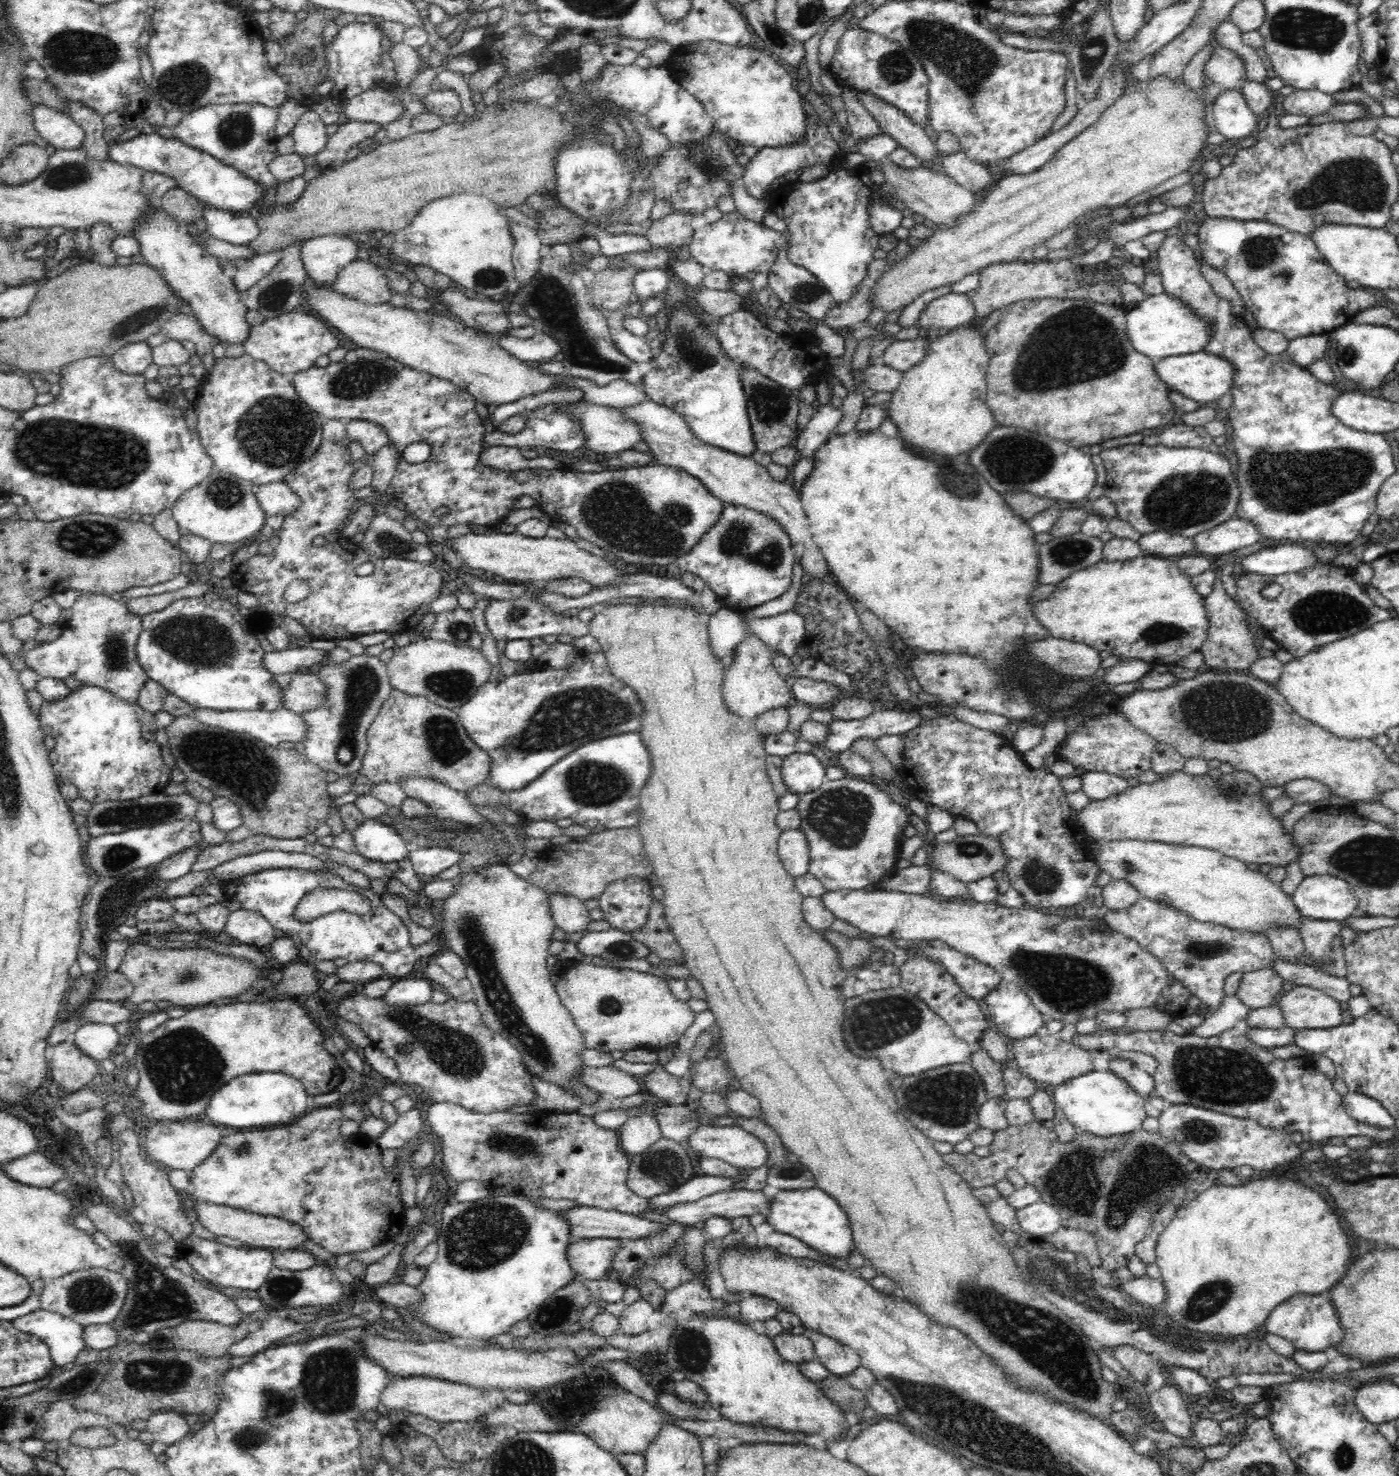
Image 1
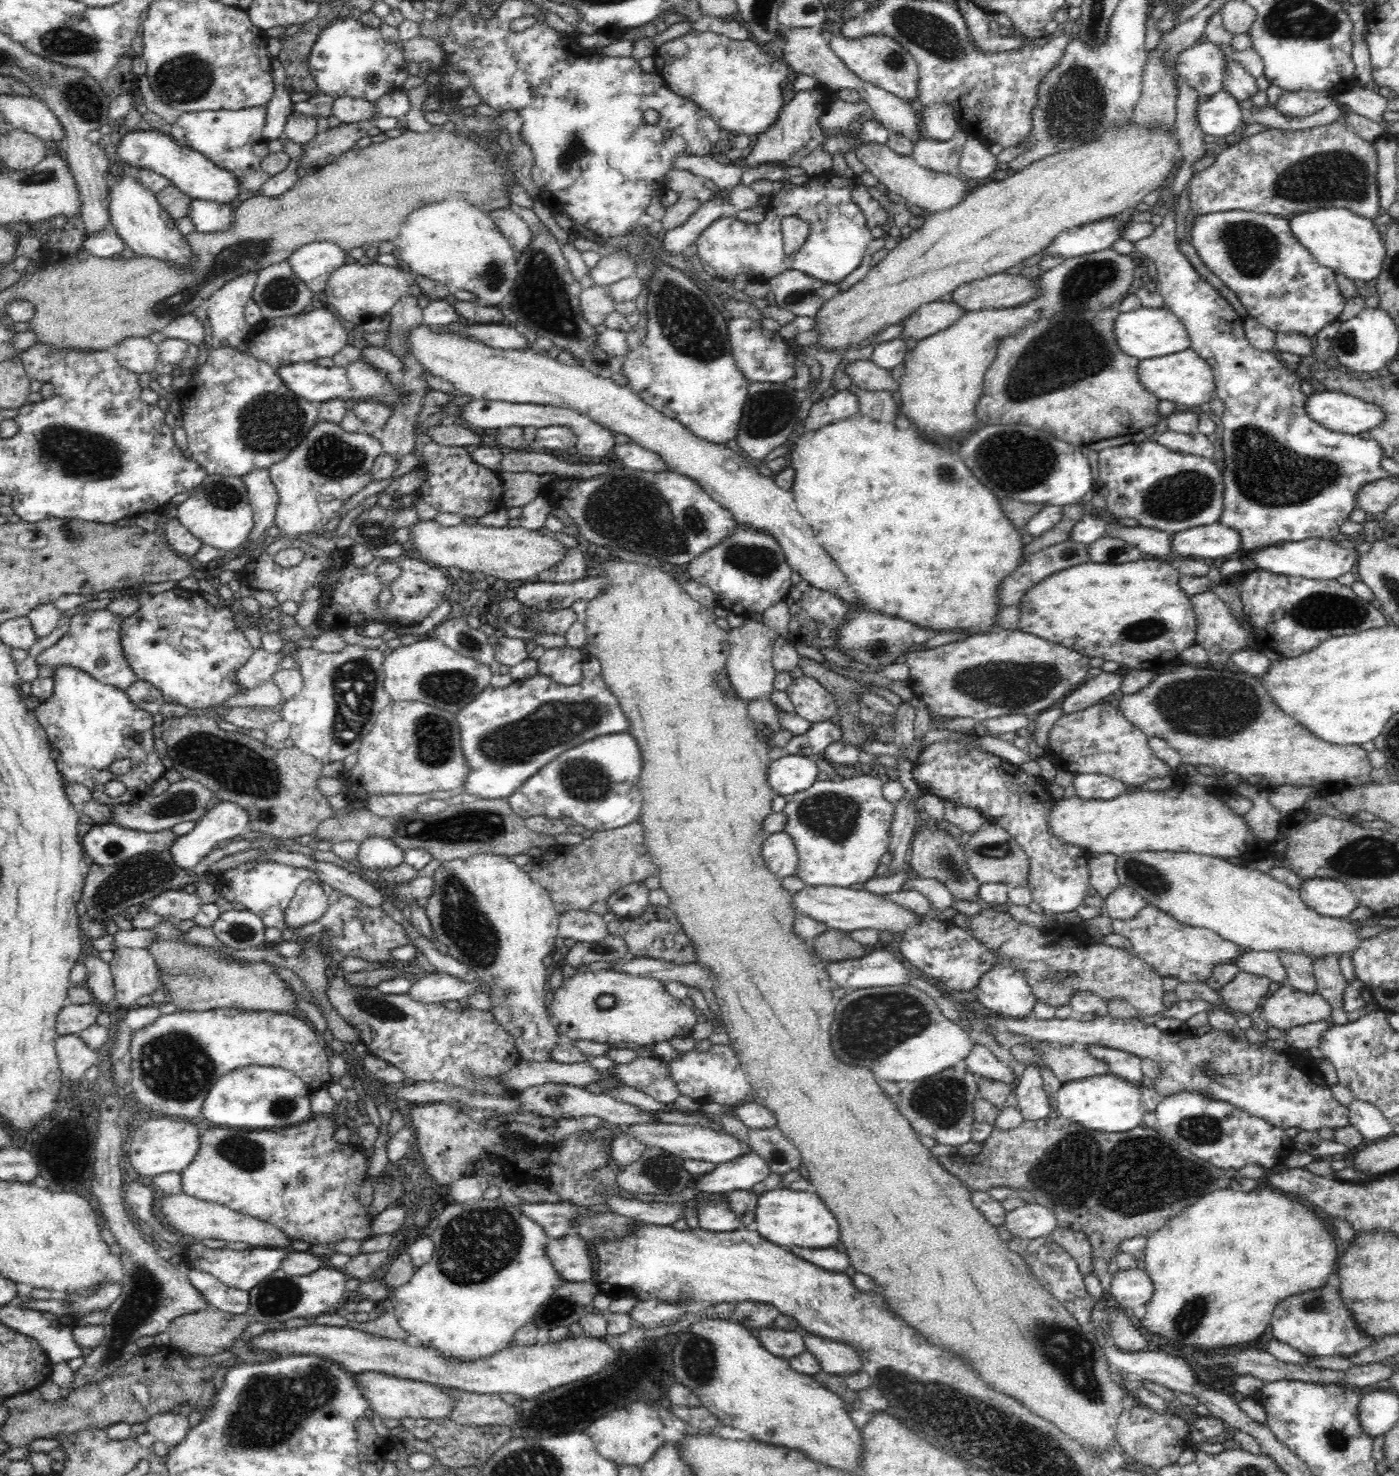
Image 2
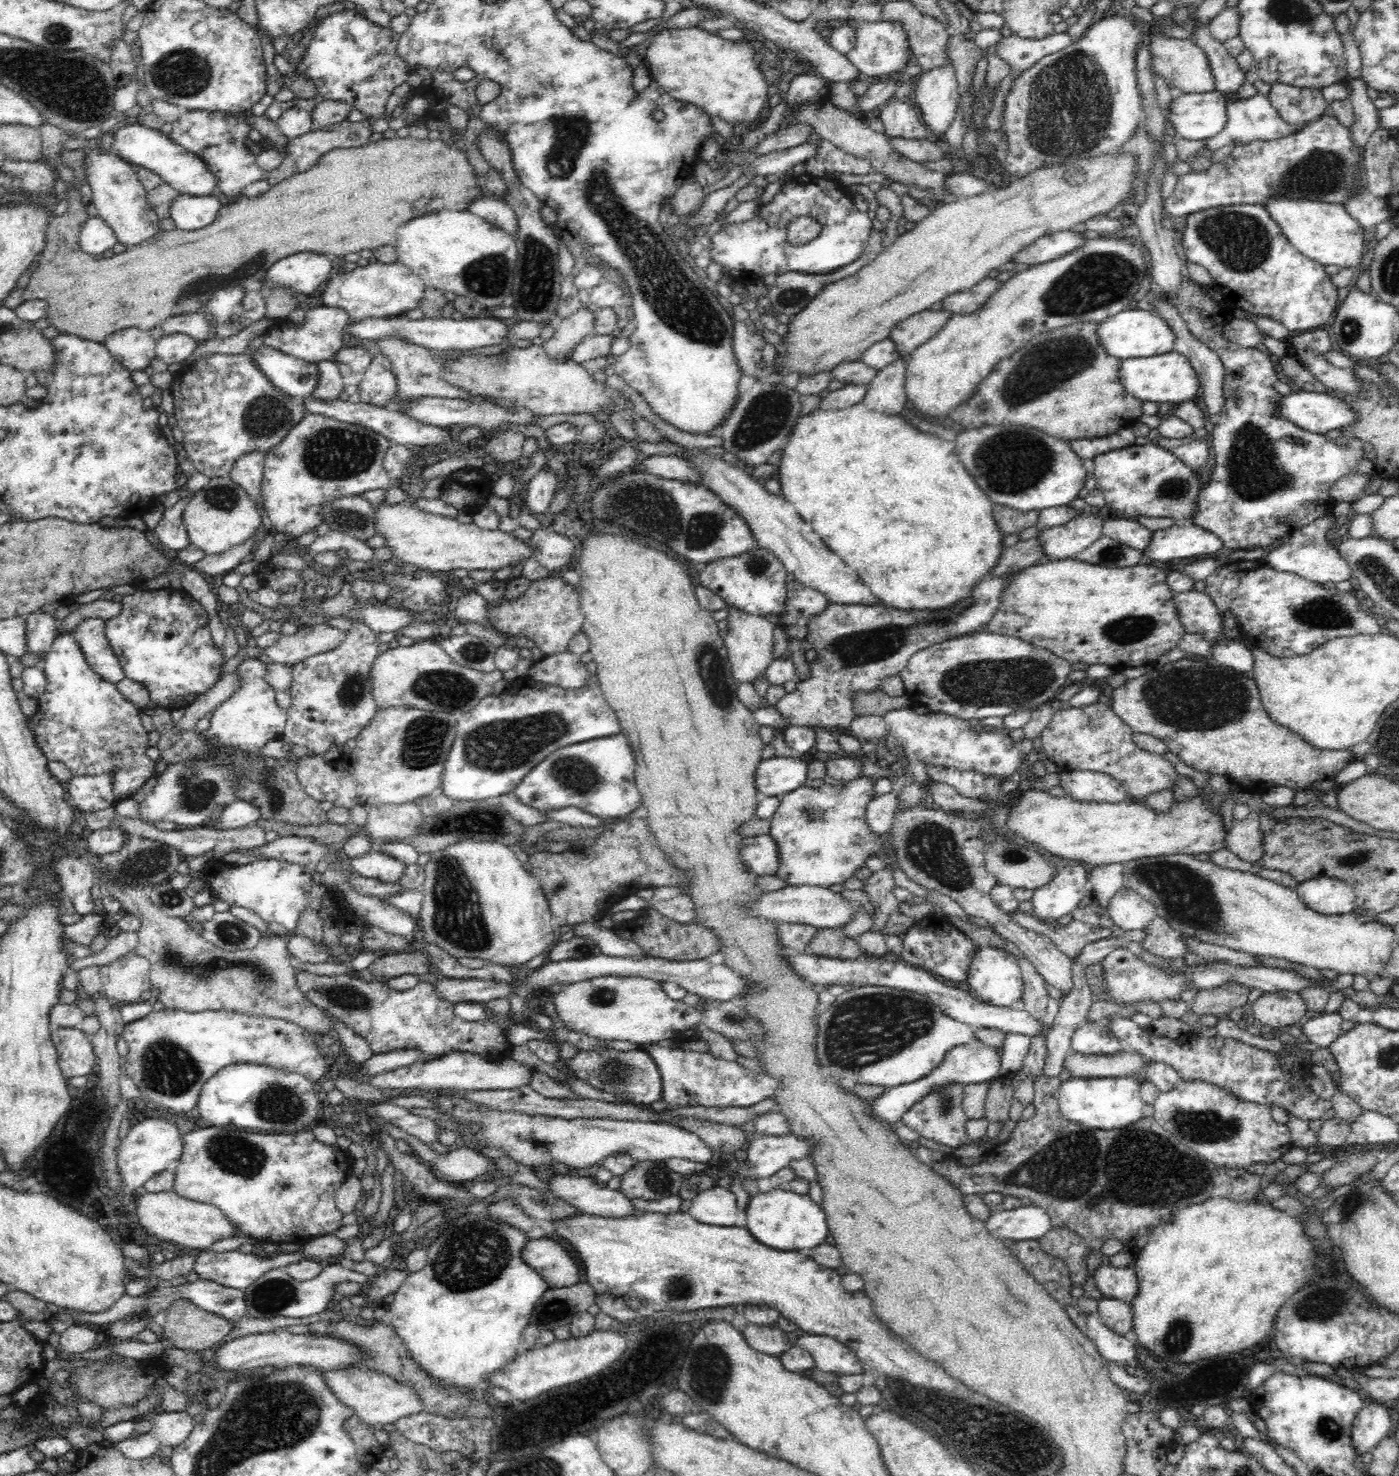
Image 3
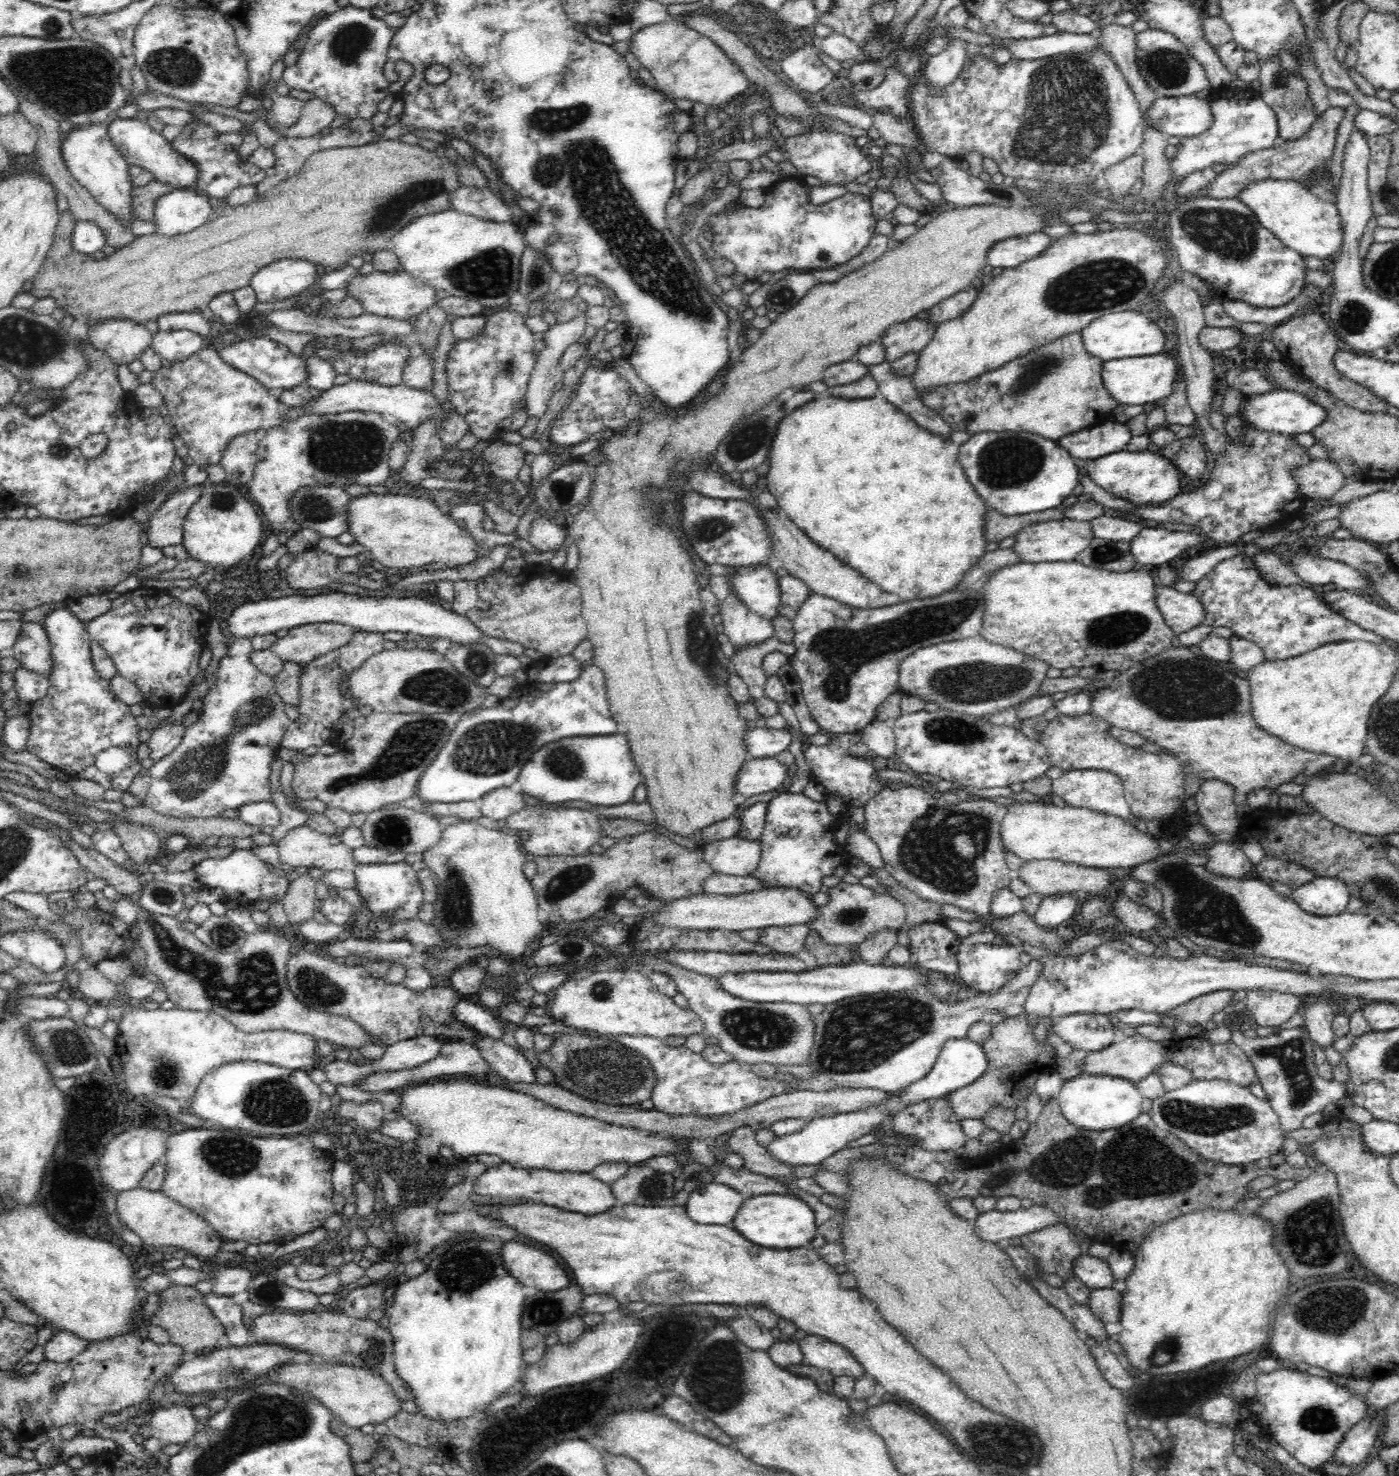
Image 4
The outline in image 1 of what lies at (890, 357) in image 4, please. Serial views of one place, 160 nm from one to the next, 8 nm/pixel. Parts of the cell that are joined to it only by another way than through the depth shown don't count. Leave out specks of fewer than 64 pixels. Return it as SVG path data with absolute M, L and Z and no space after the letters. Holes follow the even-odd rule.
M945 293L934 298L918 316L918 328L944 328L951 330L962 324L976 322L975 306L966 294Z

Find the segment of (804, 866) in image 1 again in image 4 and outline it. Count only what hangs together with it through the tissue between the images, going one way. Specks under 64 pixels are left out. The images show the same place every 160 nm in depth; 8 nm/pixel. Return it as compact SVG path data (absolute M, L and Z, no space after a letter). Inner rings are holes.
M736 836L709 842L705 848L704 861L713 868L714 873L750 875L762 862L760 839Z

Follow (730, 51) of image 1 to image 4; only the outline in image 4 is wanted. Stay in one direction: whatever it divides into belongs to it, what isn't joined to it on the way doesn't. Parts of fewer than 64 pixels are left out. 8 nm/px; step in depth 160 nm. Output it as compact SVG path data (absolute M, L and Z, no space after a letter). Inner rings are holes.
M679 19L651 24L630 37L629 52L647 68L654 77L658 90L678 98L688 98L693 103L706 104L712 111L726 106L726 102L740 98L748 90L748 78L729 58L729 55L706 35L688 27Z

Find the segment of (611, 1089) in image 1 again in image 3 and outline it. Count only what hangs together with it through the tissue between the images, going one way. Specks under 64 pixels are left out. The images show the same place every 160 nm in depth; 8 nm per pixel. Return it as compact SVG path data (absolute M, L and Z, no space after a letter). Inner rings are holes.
M452 1053L441 1058L440 1061L430 1062L429 1065L415 1064L391 1071L371 1076L370 1085L375 1088L395 1090L395 1089L426 1089L430 1090L514 1090L520 1086L528 1086L532 1076L539 1072L536 1068L528 1064L523 1064L506 1058L502 1062L488 1062L476 1054Z

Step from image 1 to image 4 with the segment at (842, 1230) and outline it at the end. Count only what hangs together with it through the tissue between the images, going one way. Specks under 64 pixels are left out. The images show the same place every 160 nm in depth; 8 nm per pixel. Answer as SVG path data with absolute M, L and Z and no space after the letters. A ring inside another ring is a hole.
M764 1194L750 1198L738 1209L730 1226L750 1242L771 1249L797 1249L817 1236L814 1211L803 1200L792 1195Z

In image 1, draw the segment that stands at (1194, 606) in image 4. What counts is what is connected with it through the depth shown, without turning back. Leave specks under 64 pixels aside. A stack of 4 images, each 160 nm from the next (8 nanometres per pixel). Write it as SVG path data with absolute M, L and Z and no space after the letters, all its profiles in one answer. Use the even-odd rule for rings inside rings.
M1219 579L1214 586L1211 594L1205 596L1205 606L1206 611L1209 612L1209 634L1204 642L1203 646L1200 648L1200 652L1203 653L1205 658L1205 664L1210 666L1210 668L1216 668L1217 670L1244 670L1249 668L1249 666L1258 658L1261 658L1261 648L1255 646L1254 633L1251 631L1250 627L1246 623L1246 610L1242 608L1241 604L1237 604L1232 596L1226 594L1226 590L1222 585L1222 581Z

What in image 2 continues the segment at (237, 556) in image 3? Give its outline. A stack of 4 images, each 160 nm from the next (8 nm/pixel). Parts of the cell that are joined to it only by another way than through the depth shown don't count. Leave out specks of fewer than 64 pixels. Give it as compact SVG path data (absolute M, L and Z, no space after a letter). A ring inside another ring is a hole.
M255 468L241 476L245 482L250 506L253 510L254 526L243 544L260 540L260 534L275 522L275 512L279 505L276 487L272 484L268 469Z

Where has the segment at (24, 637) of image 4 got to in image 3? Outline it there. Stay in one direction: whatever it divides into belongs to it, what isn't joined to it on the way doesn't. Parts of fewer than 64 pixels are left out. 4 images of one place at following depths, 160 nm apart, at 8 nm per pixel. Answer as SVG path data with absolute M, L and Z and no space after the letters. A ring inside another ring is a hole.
M41 611L26 616L26 633L27 653L38 655L40 661L35 666L43 669L46 654L51 650L51 646L57 638L54 616Z

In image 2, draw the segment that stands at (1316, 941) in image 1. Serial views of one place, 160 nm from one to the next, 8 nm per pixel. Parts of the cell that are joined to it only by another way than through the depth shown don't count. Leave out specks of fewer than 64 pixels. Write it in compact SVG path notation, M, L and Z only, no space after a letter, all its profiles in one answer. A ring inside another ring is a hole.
M1334 954L1314 958L1312 970L1317 978L1317 993L1321 994L1322 998L1325 998L1332 1006L1332 1024L1343 1025L1348 1023L1348 1011L1344 1009L1344 988L1346 988L1348 981L1340 973L1338 958Z

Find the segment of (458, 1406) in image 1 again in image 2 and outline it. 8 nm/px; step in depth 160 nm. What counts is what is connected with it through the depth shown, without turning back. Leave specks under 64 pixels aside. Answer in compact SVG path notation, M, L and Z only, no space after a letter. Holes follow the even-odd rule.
M363 1372L358 1374L358 1379L360 1379L360 1387L364 1389L364 1395L369 1401L369 1408L382 1419L429 1418L440 1420L450 1416L456 1408L456 1399L450 1391L442 1390L440 1386L427 1382L391 1377L389 1374L379 1372Z

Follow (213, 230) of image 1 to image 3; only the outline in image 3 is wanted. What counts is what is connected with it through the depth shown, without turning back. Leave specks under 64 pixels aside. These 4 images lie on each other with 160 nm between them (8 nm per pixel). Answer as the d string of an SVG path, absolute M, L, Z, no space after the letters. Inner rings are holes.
M178 194L170 203L170 218L177 230L201 230L216 220L222 206L216 197Z

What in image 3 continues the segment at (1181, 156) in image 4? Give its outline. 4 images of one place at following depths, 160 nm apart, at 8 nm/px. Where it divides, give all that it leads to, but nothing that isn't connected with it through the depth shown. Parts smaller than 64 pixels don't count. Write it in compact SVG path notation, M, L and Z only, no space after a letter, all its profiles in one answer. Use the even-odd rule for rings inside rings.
M1258 93L1247 100L1238 99L1236 102L1229 102L1229 121L1226 122L1226 128L1213 138L1204 140L1206 146L1202 150L1204 150L1206 154L1210 154L1218 150L1218 148L1230 144L1246 145L1247 143L1258 140L1274 141L1289 136L1290 134L1300 132L1300 130L1304 130L1308 124L1310 124L1310 122L1292 126L1292 124L1284 122L1279 116L1279 113L1272 107L1268 96Z

